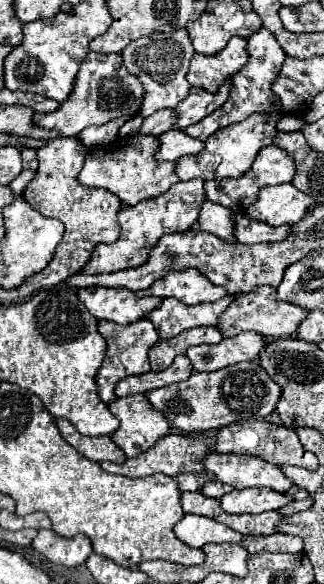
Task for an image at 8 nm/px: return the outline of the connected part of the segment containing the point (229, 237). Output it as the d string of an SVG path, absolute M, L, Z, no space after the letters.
M204 202L204 208L200 208L198 216L198 230L216 234L218 238L226 242L236 242L232 234L232 222L230 222L230 210L224 206L218 206L214 202Z

